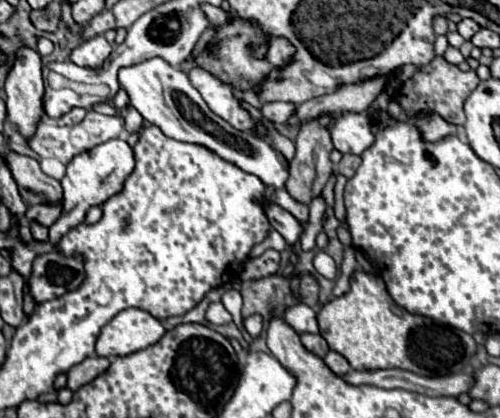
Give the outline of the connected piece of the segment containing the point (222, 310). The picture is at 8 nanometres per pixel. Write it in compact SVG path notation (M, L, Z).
M218 301L218 303L210 303L208 311L206 311L206 321L214 323L214 325L222 325L222 323L230 323L232 315L226 311L226 307Z

